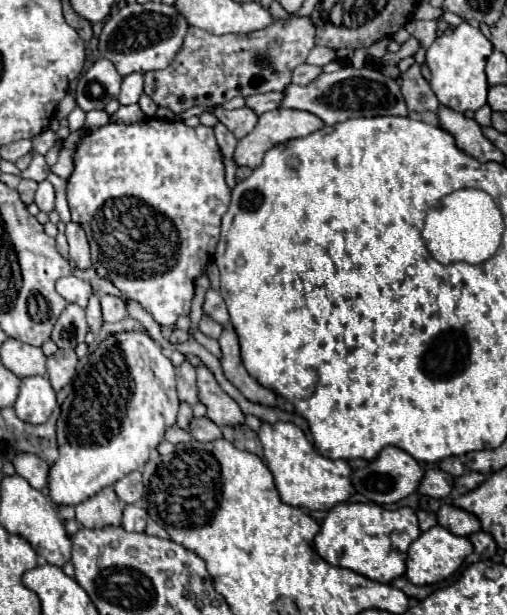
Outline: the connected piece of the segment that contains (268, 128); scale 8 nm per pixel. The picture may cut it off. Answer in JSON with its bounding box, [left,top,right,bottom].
[233,108,325,170]

